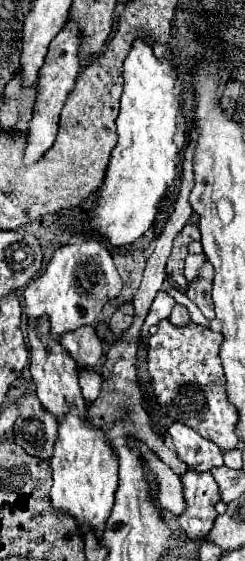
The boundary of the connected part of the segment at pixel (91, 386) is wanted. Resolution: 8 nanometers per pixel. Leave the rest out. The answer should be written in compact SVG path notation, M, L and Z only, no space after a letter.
M81 370L79 372L79 386L81 386L81 392L83 392L83 398L85 402L93 402L97 396L99 396L99 390L101 390L101 376L95 374L93 370Z

